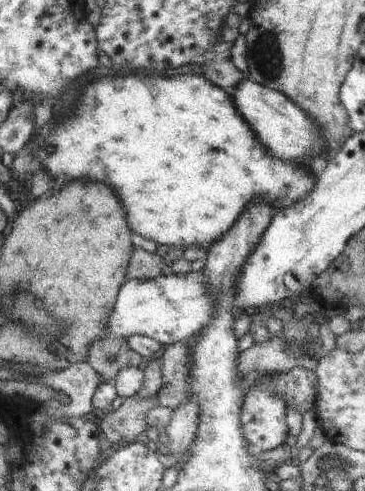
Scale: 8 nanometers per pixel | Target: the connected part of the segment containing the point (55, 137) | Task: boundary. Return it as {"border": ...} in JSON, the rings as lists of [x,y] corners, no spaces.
{"border":[[[121,72],[113,76],[103,76],[89,83],[83,89],[81,97],[77,99],[75,105],[75,115],[67,114],[67,121],[63,121],[63,125],[53,125],[48,130],[39,130],[32,139],[33,153],[37,161],[37,167],[41,167],[53,177],[54,180],[59,175],[64,175],[70,182],[71,179],[75,181],[103,181],[109,183],[109,187],[117,194],[119,201],[124,205],[129,229],[131,229],[133,236],[141,236],[145,239],[154,241],[156,244],[167,245],[167,247],[181,246],[186,248],[189,245],[197,245],[197,247],[209,248],[211,243],[219,241],[221,237],[230,231],[231,227],[237,223],[237,219],[241,217],[241,213],[247,209],[249,203],[253,203],[257,197],[265,197],[275,207],[275,210],[285,206],[286,204],[293,204],[301,197],[305,197],[313,185],[315,185],[316,177],[311,169],[303,169],[304,164],[287,165],[281,159],[273,159],[273,155],[261,145],[261,141],[257,139],[255,132],[245,121],[241,114],[237,113],[232,94],[225,93],[221,87],[213,85],[211,81],[207,81],[202,75],[177,74],[175,76],[165,77],[157,73],[135,73],[135,72]]]}

